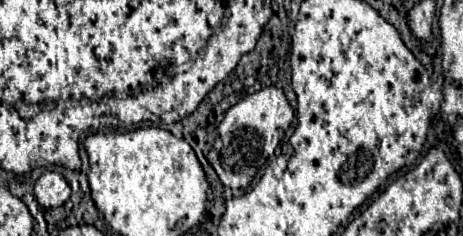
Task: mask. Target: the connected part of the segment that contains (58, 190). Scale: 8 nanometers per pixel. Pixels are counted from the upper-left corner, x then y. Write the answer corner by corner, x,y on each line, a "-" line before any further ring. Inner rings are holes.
44,172
34,186
34,194
40,206
58,208
70,198
70,186
60,174

